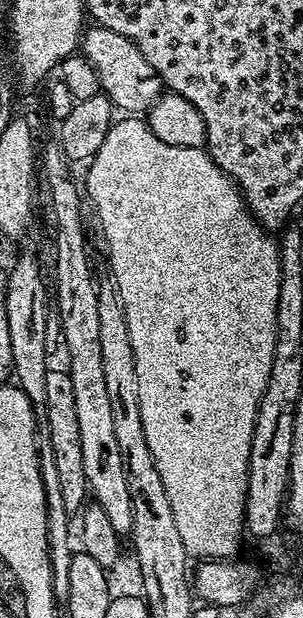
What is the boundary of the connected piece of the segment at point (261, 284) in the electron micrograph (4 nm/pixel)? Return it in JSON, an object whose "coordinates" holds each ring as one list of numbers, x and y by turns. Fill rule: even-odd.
{"coordinates":[[118,118,110,126,103,145,99,145,97,154,88,160,88,167,89,172,85,175,85,183,83,179,83,191,88,198,89,195,93,198,93,203,97,206,97,223,101,226,102,237,105,238,105,251,109,254,109,271,113,274,111,276,111,282,117,288,117,292,121,298,123,313,127,317,127,325,131,333,131,349,135,349,135,374,139,377,139,413,143,413,143,433,147,433,147,446,151,449,151,457,155,457,155,469,159,469,159,478,163,480,163,489,167,489,167,501,171,501,171,513,175,513,175,526,179,528,179,537,183,541,187,553,194,560,232,560,236,556,233,554,241,547,241,535,244,536,246,534,245,498,247,497,247,483,249,481,251,437,255,429,255,417,259,409,259,401,263,397,263,389,267,389,267,377,271,377,271,357,275,353,275,329,277,328,277,306,279,305,279,281,281,280,281,252,279,250,278,240,253,218,253,214,249,211,249,206,246,205,245,196,242,195,241,190,229,180,227,173,223,173,223,169,219,169,219,165,215,165,215,161,209,156,208,151,200,147,180,147,179,145,167,145,163,141,159,141,159,137,155,137,150,133,148,122,144,118]]}

